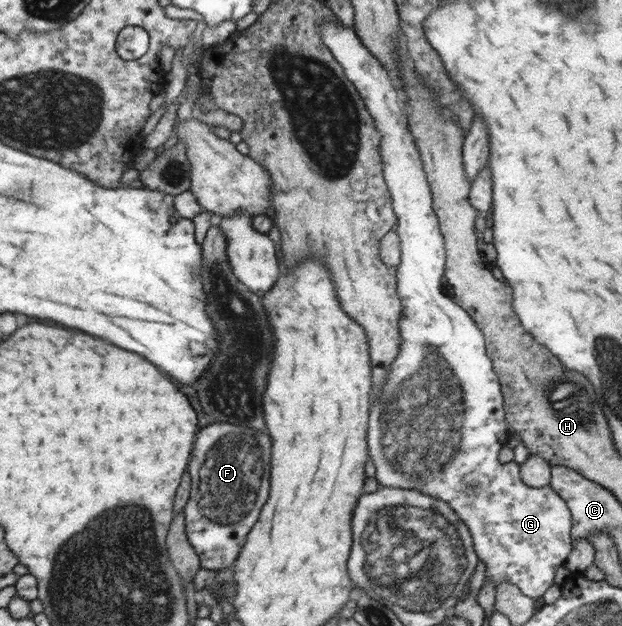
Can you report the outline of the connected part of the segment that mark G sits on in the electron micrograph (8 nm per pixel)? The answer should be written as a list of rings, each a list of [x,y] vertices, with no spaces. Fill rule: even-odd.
[[[340,20],[336,21],[322,21],[319,24],[319,35],[323,44],[326,44],[328,50],[332,53],[332,56],[341,64],[347,79],[355,86],[355,89],[359,92],[361,99],[365,102],[367,110],[373,118],[375,127],[381,134],[381,161],[383,162],[383,175],[391,196],[392,208],[394,209],[395,215],[397,216],[398,228],[396,232],[400,237],[401,243],[401,261],[396,267],[396,278],[397,278],[397,292],[400,297],[401,303],[403,304],[403,315],[399,318],[399,331],[400,331],[400,352],[396,356],[395,362],[392,362],[392,368],[390,368],[390,374],[386,378],[386,384],[382,384],[382,392],[380,395],[371,395],[371,408],[369,416],[369,424],[367,428],[367,451],[369,452],[369,458],[376,467],[375,478],[379,485],[382,487],[397,487],[402,489],[408,489],[408,491],[420,491],[427,496],[432,496],[449,504],[454,512],[459,516],[463,523],[468,527],[471,537],[473,538],[473,549],[477,554],[481,564],[485,565],[485,580],[491,580],[492,584],[495,584],[496,588],[501,582],[509,582],[515,584],[521,591],[522,594],[529,596],[533,599],[542,597],[544,592],[550,588],[553,584],[554,574],[556,574],[556,568],[562,566],[570,552],[573,549],[573,538],[571,537],[571,512],[567,507],[567,504],[558,497],[556,491],[552,490],[550,486],[544,486],[542,488],[531,488],[524,484],[519,475],[519,464],[515,461],[508,463],[500,463],[498,461],[498,454],[500,449],[507,445],[509,437],[511,435],[509,425],[505,420],[505,411],[503,405],[502,389],[500,389],[500,382],[496,373],[494,373],[492,367],[492,360],[486,355],[485,352],[485,340],[480,328],[474,322],[474,319],[458,304],[456,304],[450,297],[444,292],[445,281],[445,244],[438,226],[438,219],[434,214],[432,208],[432,197],[431,188],[424,172],[423,160],[421,154],[416,148],[414,135],[409,129],[409,122],[407,121],[407,115],[404,111],[403,97],[401,90],[397,89],[397,86],[392,82],[385,65],[383,65],[365,46],[355,31],[355,27],[347,27],[343,25]]]

